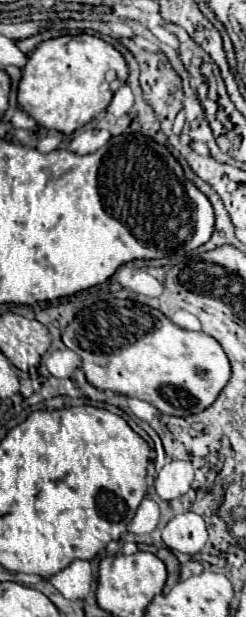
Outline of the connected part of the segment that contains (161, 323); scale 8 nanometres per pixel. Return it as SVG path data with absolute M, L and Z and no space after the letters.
M122 299L100 301L84 309L66 327L66 331L62 333L62 341L68 349L80 355L82 369L86 373L88 383L92 383L98 389L108 389L126 397L138 397L142 401L148 401L160 413L166 413L166 415L186 417L186 415L204 411L208 405L214 403L214 399L218 397L218 393L224 389L224 385L230 379L230 361L214 337L206 333L184 331L176 327L174 323L170 323L160 311L140 305L140 303L136 303L134 307L134 301L128 301L128 299L126 301Z

